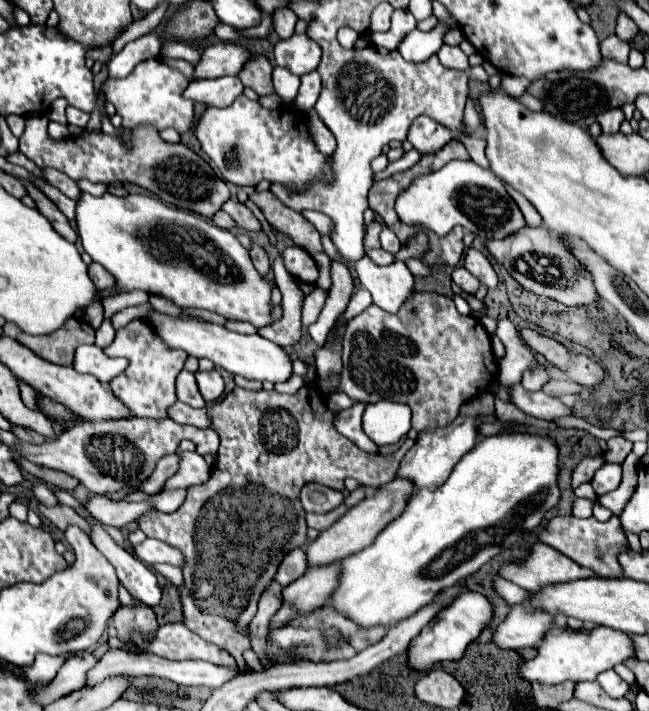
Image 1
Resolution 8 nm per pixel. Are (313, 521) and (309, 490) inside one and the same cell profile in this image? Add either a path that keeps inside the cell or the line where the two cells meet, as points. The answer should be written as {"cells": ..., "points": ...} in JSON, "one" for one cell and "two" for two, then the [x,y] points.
{"cells":"two","points":[[307,513],[327,514],[328,512],[334,510],[334,508],[337,508],[338,506],[341,506],[344,503]]}

